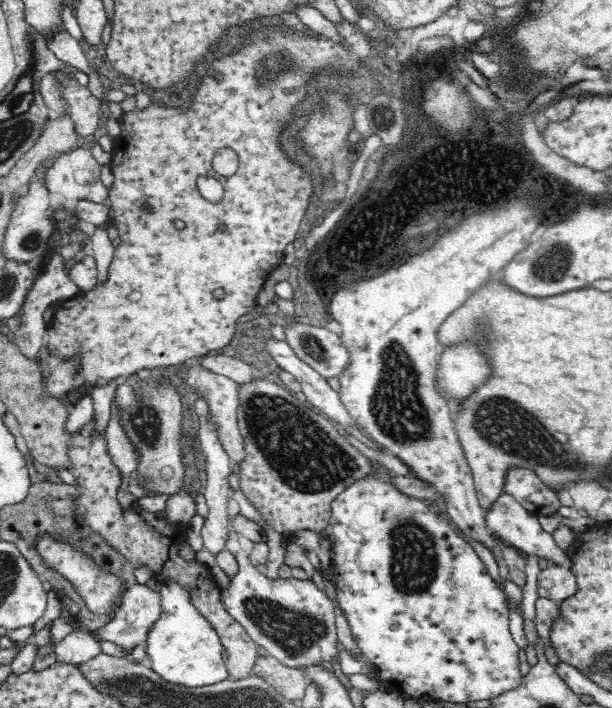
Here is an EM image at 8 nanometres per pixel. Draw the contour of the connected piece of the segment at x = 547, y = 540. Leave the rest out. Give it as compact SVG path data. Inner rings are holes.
M502 493L492 510L487 511L486 521L488 521L488 527L503 541L505 544L510 544L526 558L532 556L532 558L540 558L540 560L546 560L549 566L555 566L556 568L563 568L564 570L574 571L574 559L568 554L567 550L562 550L560 544L554 540L554 536L550 534L540 524L539 516L531 513L524 505L521 505L513 496L508 493Z

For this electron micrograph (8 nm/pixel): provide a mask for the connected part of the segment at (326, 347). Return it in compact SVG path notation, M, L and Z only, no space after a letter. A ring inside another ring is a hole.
M316 323L294 324L286 332L286 342L308 363L314 370L318 371L328 380L340 379L340 376L350 368L352 364L352 351L348 349L342 335L325 329L324 325L316 326Z

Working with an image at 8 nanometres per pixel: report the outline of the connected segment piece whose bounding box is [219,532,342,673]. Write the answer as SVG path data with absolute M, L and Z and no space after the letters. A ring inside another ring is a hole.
M236 532L228 538L228 551L235 558L238 570L228 586L220 588L220 609L230 614L230 619L246 631L256 646L264 648L267 656L286 668L304 673L307 668L318 668L322 664L340 668L342 653L338 650L334 607L326 593L310 578L300 581L293 577L286 580L261 577L250 560L252 547L252 542Z

